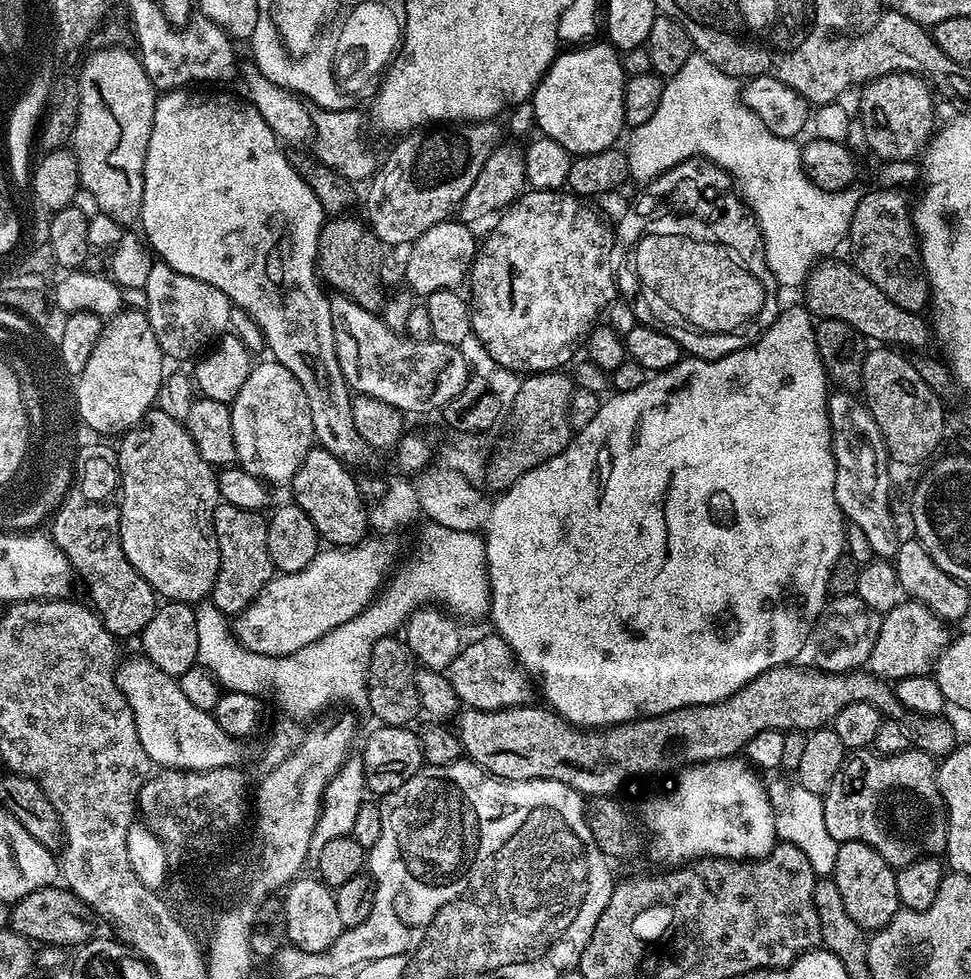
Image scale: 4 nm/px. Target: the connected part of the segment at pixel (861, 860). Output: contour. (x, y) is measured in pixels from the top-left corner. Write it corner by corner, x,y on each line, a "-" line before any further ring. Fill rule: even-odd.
846,840
840,844
838,858
834,862
834,870
830,879
838,886
838,894
842,894
842,902
846,902
846,910
850,910
850,918
858,922
865,930
884,928
902,905
898,898
897,869
878,854
866,842

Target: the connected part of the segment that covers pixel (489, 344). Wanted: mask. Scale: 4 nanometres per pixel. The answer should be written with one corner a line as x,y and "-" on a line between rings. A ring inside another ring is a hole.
528,190
499,213
493,232
483,238
470,269
472,336
480,339
494,363
519,374
563,369
608,305
617,299
618,276
614,268
612,272
614,232
588,204
564,190

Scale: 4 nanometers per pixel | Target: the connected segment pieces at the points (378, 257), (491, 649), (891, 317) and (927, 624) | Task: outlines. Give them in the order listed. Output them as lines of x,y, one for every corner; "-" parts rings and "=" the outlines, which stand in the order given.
339,214
325,219
316,255
318,272
329,289
337,288
335,291
339,295
347,296
358,306
380,310
386,299
384,276
380,273
386,248
361,217
359,220
350,215
352,214
=
494,632
468,645
463,645
451,666
446,670
459,701
474,709
521,707
529,700
531,681
520,668
508,643
=
824,262
813,268
807,284
802,288
802,293
808,299
806,307
813,317
846,322
846,326
854,326
854,330
861,332
869,341
876,340
872,342
880,346
895,346
900,350
927,346
932,332
921,313
899,308
851,263
828,263
832,262
=
908,598
889,612
883,613
878,630
878,642
870,650
867,671
881,680
899,682
911,676
927,676
936,667
936,659
950,642
945,621
917,600

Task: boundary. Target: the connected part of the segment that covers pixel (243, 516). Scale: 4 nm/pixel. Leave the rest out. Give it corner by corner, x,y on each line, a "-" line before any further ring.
221,502
216,506
212,525
218,538
220,565
210,593
210,603
225,616
236,618
256,601
274,575
270,550
266,546
268,521
261,513

